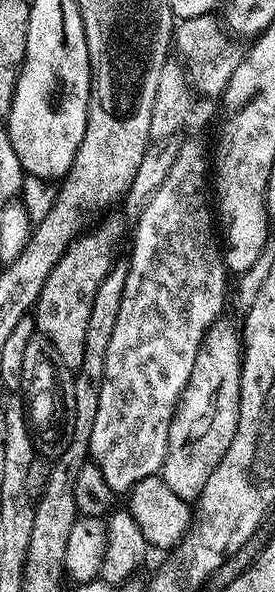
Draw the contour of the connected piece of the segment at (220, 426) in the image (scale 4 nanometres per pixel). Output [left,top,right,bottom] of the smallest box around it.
[162,320,241,499]

